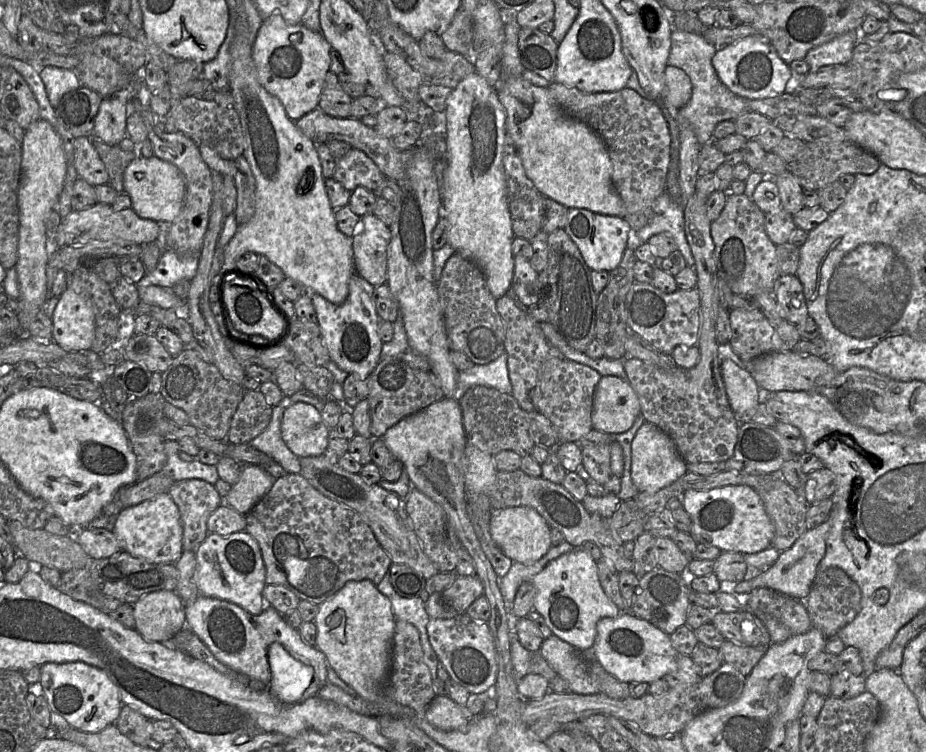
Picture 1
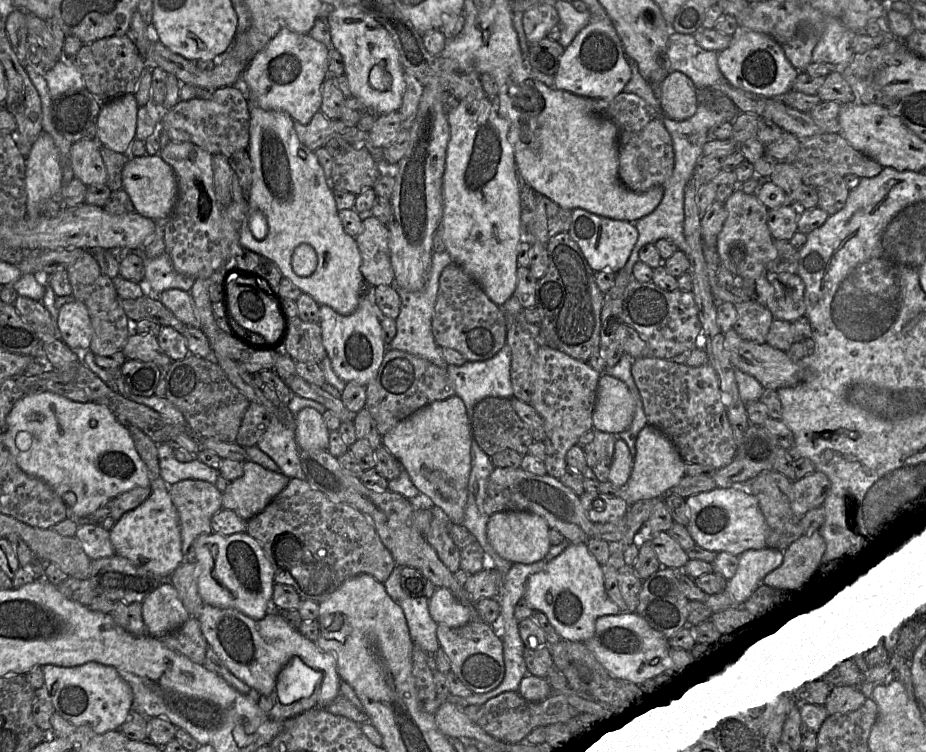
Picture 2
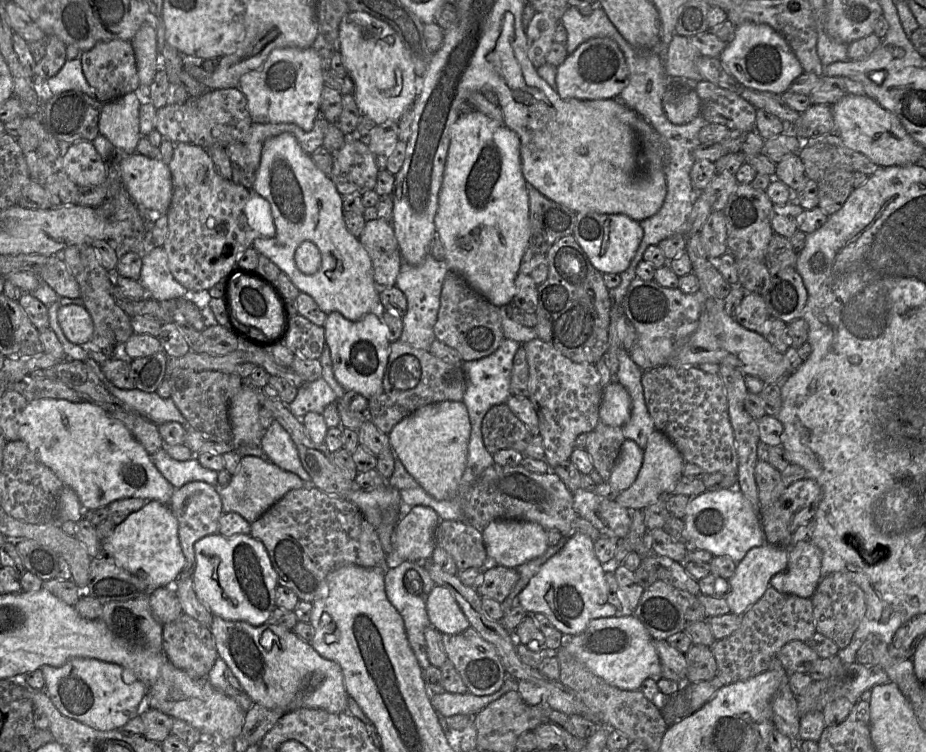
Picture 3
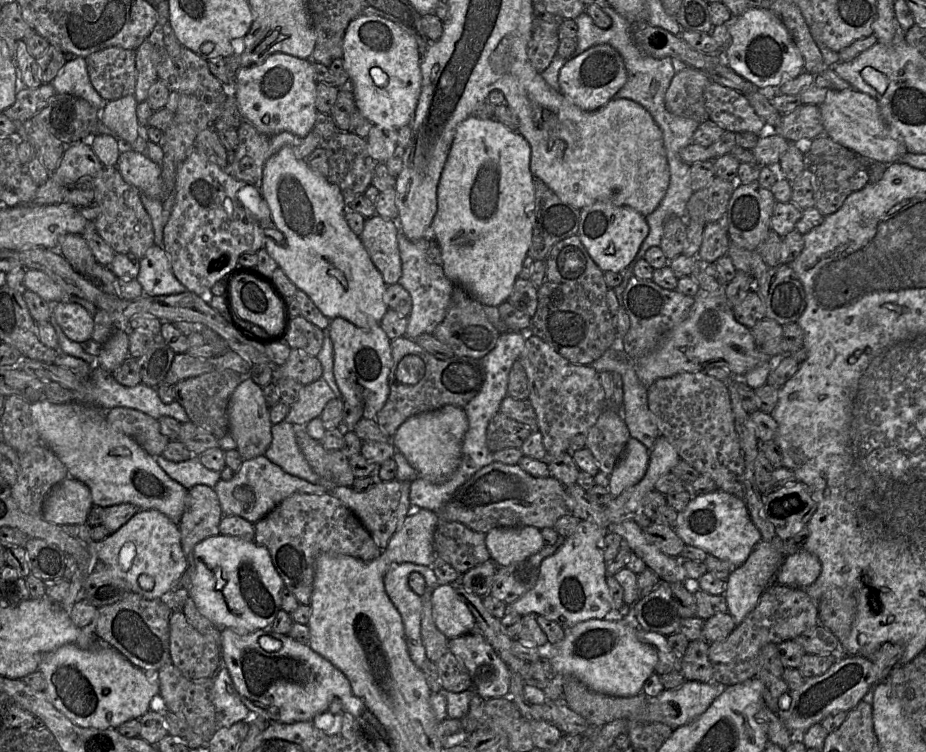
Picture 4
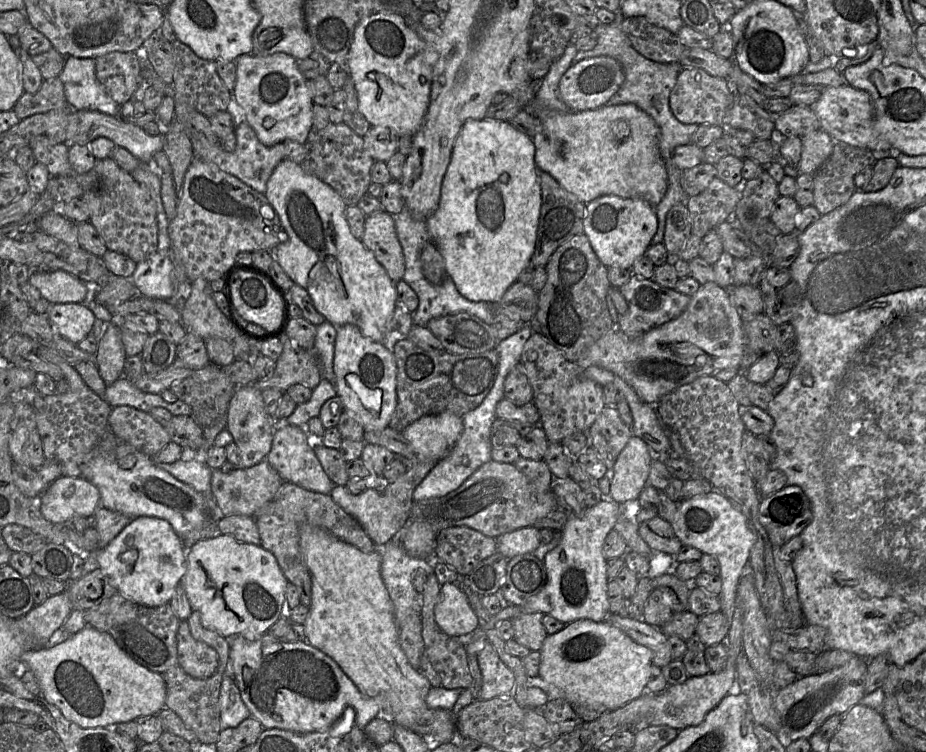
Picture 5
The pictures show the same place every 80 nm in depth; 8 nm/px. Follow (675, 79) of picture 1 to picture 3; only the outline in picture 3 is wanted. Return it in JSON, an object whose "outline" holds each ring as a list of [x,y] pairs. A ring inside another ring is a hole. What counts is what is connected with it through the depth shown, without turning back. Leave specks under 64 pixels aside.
{"outline":[[[671,82],[663,96],[663,109],[674,124],[686,124],[700,114],[700,98],[686,83]]]}

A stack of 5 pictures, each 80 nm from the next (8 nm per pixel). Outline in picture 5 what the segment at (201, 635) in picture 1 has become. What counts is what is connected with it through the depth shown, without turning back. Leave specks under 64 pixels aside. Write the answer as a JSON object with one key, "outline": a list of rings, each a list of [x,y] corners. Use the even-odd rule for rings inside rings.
{"outline":[[[269,634],[254,641],[242,636],[230,639],[229,666],[233,679],[251,716],[265,729],[325,732],[350,707],[355,713],[354,725],[363,731],[371,720],[382,716],[380,704],[363,694],[331,657],[307,641],[283,642],[276,645],[273,653],[263,653],[266,644],[278,641]]]}

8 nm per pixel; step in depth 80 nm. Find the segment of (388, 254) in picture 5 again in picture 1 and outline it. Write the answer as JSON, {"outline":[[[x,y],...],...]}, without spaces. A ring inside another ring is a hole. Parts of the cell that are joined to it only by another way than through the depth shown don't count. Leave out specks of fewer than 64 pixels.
{"outline":[[[372,213],[361,218],[359,229],[352,237],[355,271],[373,286],[387,281],[390,240],[389,227]]]}

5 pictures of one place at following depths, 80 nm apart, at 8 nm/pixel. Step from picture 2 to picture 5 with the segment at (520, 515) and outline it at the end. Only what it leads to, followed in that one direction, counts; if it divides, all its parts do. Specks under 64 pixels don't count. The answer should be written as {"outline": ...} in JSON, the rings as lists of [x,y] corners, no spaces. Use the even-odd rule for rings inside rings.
{"outline":[[[524,527],[496,538],[497,551],[511,559],[517,555],[533,553],[541,544],[539,530],[535,527]]]}

